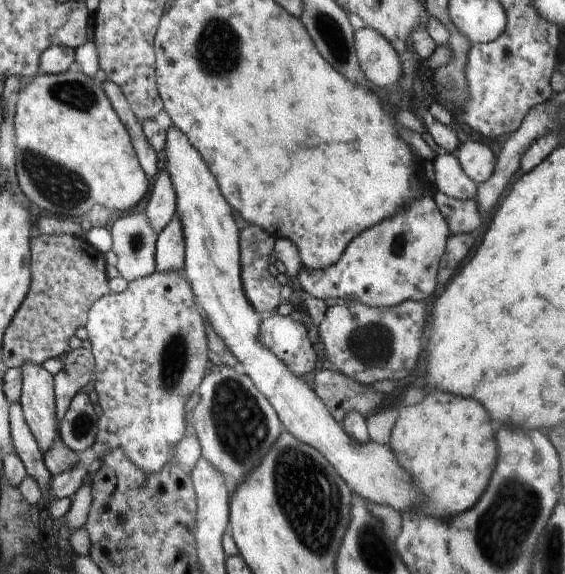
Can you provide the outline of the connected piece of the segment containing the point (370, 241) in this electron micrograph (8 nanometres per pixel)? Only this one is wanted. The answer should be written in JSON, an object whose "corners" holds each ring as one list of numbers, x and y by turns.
{"corners":[[422,195,398,215,356,235,338,263,322,271,302,268,298,281,303,291,317,299,338,298,368,307,394,307,406,301,428,299,436,289,436,275,446,253,450,229,436,206,433,195]]}

